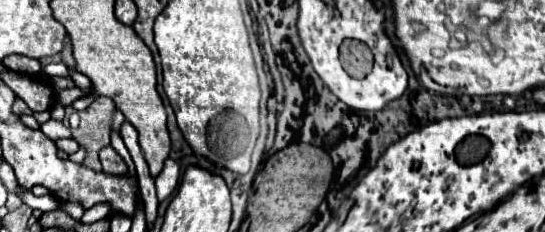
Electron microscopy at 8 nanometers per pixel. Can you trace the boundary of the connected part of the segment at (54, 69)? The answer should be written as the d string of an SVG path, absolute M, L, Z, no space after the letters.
M62 62L48 64L45 68L43 68L43 72L51 77L56 77L56 76L68 77L68 76L70 76L69 69Z

